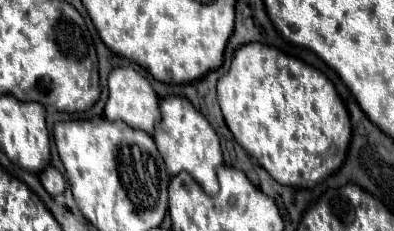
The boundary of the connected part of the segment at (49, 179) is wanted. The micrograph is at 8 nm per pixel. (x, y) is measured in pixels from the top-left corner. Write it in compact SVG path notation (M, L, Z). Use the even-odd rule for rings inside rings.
M48 165L48 167L46 167L38 177L40 177L44 189L46 189L52 197L64 193L64 189L66 189L66 181L64 181L64 177L60 175L60 171L54 169L52 165Z

